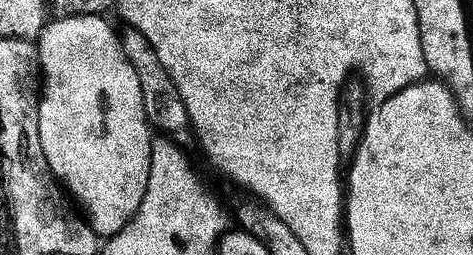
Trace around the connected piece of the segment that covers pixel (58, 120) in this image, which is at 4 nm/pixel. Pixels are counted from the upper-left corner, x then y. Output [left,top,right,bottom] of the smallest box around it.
[38,16,154,239]

